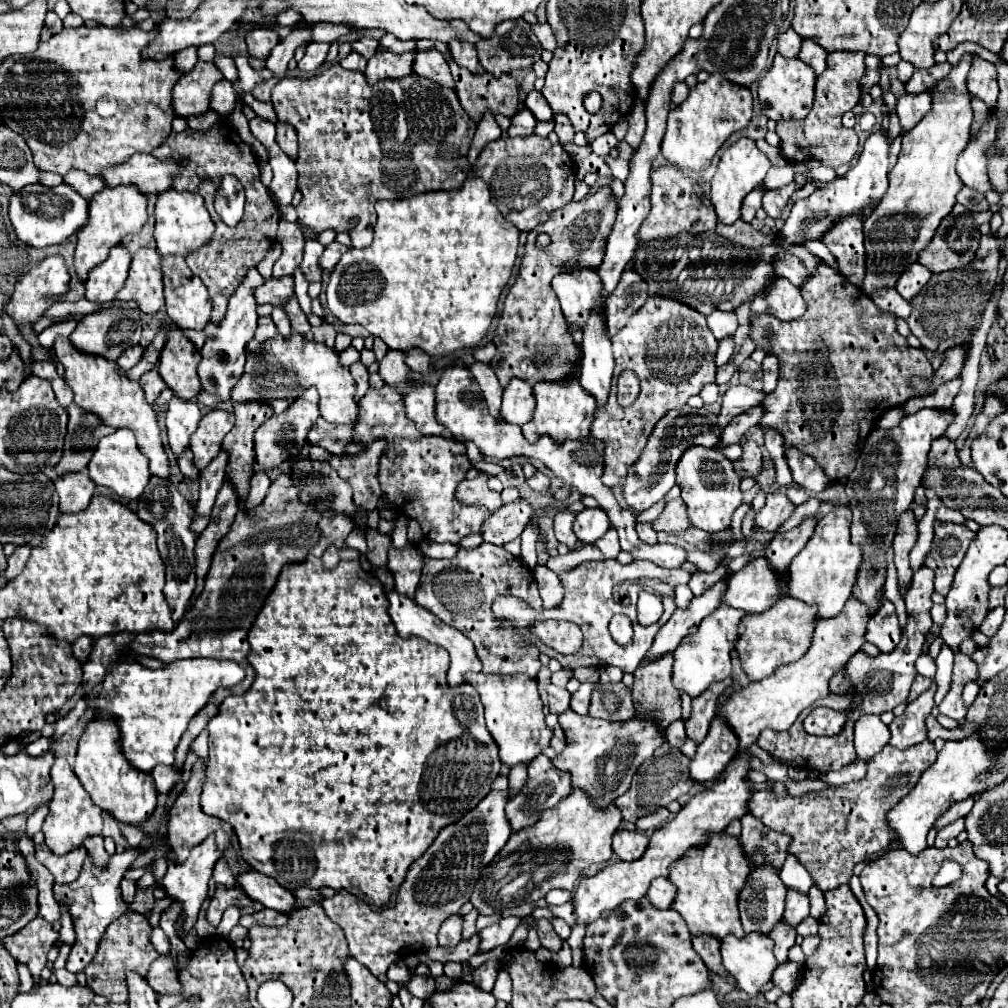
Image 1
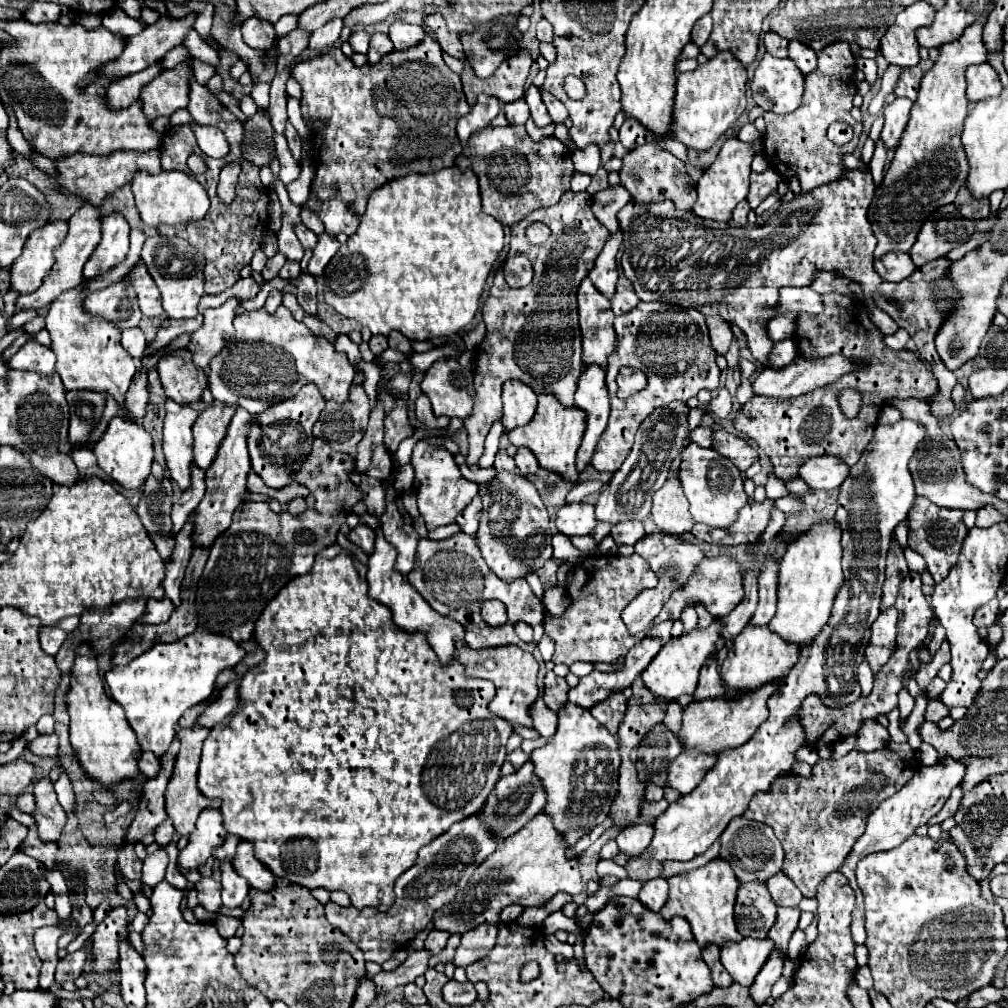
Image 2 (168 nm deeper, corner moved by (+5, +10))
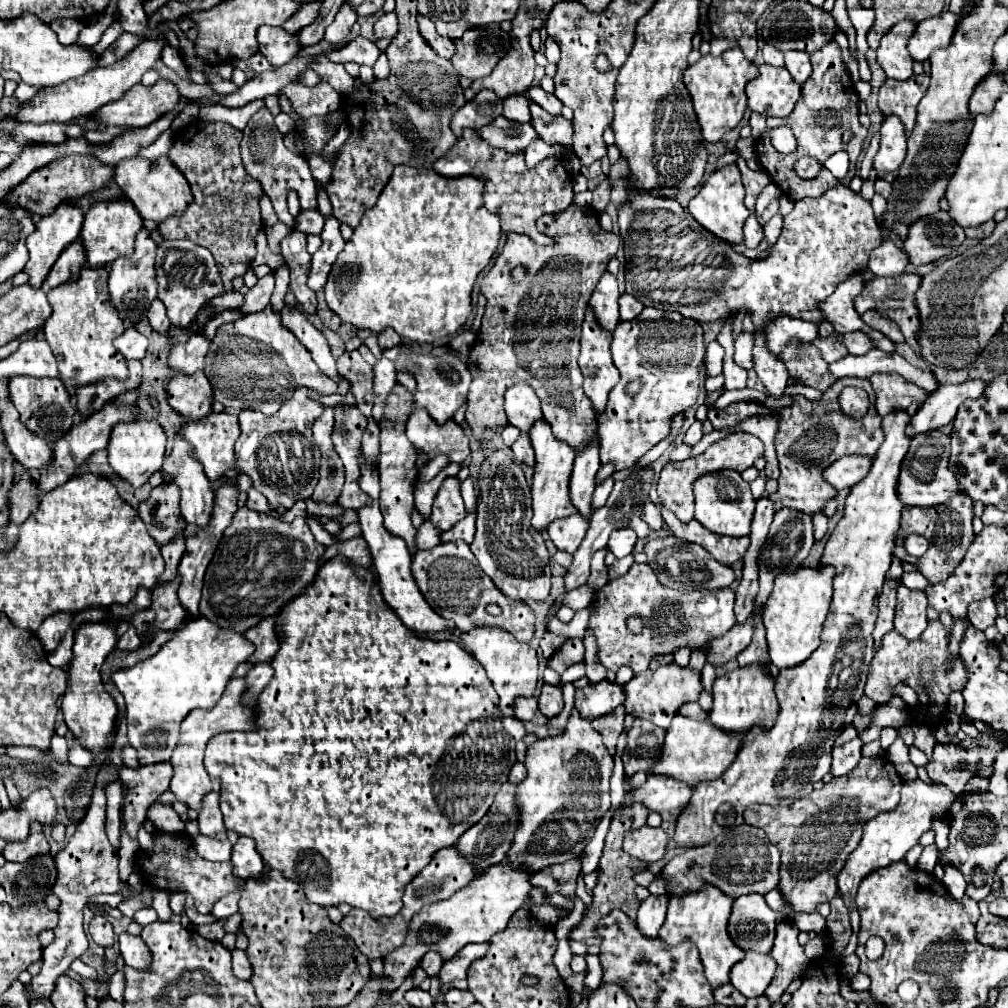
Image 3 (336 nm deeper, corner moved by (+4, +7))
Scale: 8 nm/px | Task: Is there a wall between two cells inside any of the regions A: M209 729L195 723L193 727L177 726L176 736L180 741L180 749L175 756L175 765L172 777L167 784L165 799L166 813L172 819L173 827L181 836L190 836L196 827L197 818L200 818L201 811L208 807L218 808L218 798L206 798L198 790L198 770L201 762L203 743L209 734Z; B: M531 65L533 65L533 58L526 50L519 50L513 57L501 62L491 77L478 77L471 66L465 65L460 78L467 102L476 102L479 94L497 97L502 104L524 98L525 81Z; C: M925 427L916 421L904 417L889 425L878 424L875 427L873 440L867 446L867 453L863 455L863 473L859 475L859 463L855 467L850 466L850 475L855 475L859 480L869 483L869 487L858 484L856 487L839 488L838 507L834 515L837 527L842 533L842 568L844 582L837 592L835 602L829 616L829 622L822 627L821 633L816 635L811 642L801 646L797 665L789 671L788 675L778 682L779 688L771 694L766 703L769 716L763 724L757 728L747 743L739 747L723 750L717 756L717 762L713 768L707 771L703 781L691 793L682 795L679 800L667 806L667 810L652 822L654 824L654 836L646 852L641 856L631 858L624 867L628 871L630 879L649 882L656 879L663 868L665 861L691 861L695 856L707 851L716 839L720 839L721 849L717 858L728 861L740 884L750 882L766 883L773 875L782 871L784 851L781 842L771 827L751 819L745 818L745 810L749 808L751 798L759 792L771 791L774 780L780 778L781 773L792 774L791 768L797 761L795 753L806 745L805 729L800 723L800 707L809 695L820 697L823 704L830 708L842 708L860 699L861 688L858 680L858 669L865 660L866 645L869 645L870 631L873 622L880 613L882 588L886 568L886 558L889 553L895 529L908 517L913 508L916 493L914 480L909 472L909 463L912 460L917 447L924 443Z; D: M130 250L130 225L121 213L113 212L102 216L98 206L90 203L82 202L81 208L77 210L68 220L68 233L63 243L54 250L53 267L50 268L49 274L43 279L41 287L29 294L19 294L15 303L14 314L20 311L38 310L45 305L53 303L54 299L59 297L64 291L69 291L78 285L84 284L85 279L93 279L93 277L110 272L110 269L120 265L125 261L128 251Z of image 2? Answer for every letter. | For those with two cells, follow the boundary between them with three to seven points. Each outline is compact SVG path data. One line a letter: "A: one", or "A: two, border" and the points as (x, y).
A: one
B: one
C: two, border (743, 816), (740, 815), (734, 818), (719, 835), (720, 838)
D: two, border (102, 216), (100, 219), (99, 242), (90, 253), (82, 268), (82, 275), (85, 278)

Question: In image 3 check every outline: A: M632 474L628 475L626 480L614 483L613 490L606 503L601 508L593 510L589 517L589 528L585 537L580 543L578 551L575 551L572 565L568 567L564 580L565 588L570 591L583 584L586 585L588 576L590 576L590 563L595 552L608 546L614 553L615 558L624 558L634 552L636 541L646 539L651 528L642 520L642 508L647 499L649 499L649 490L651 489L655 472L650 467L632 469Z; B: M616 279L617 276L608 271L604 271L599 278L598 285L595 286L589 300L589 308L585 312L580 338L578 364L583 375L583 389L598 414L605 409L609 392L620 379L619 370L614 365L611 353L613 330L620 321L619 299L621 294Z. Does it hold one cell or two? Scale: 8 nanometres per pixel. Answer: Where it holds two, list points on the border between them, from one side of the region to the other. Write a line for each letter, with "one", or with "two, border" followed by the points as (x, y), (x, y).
A: two, border (639, 538), (630, 527), (618, 528), (608, 535), (606, 539), (607, 545)
B: two, border (589, 307), (593, 310), (597, 321), (612, 331)

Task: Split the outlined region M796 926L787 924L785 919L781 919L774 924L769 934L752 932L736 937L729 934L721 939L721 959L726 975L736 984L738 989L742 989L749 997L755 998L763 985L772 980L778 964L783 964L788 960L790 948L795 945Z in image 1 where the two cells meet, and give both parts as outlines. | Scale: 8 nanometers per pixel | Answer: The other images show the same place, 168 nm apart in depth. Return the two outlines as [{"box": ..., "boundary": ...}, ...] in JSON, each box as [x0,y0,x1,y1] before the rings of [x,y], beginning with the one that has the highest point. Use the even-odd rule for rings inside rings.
[{"box":[769,919,796,964],"boundary":[[[781,919],[774,924],[769,936],[774,940],[774,956],[778,964],[783,964],[788,960],[790,948],[795,945],[796,926],[787,924],[785,919]]]},{"box":[720,932,778,998],"boundary":[[[759,932],[743,934],[742,937],[729,934],[721,939],[720,952],[726,975],[736,984],[738,989],[742,989],[751,998],[755,998],[763,985],[770,979],[772,980],[778,965],[774,956],[774,945],[774,940],[771,940],[769,934]]]}]

